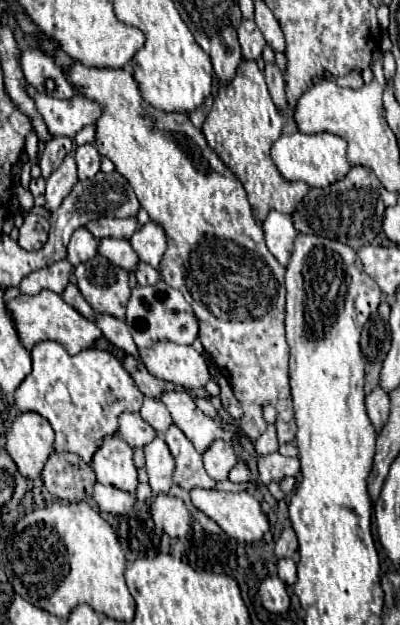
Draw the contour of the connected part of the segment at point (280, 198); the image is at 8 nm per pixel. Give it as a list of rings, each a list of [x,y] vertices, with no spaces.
[[[241,61],[235,79],[227,85],[221,87],[215,101],[213,109],[209,111],[205,123],[203,123],[203,135],[209,143],[209,147],[219,155],[219,159],[229,167],[229,171],[243,183],[247,191],[247,199],[253,207],[253,217],[261,225],[263,219],[267,219],[269,211],[283,211],[285,215],[293,215],[295,207],[299,201],[309,191],[309,185],[303,181],[289,183],[281,177],[277,167],[271,161],[269,149],[271,145],[279,139],[283,131],[285,119],[273,105],[265,77],[259,71],[257,63],[253,61]]]

